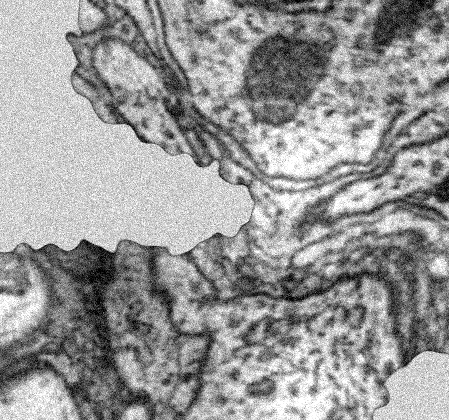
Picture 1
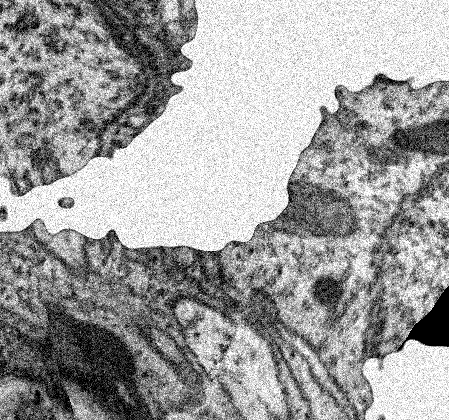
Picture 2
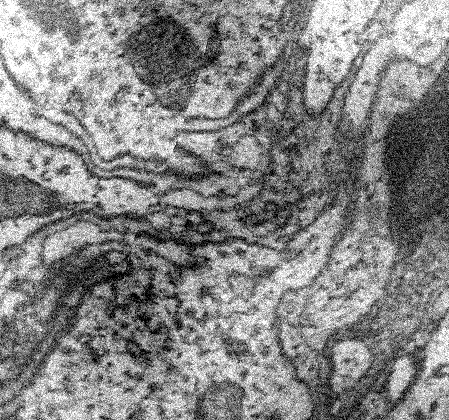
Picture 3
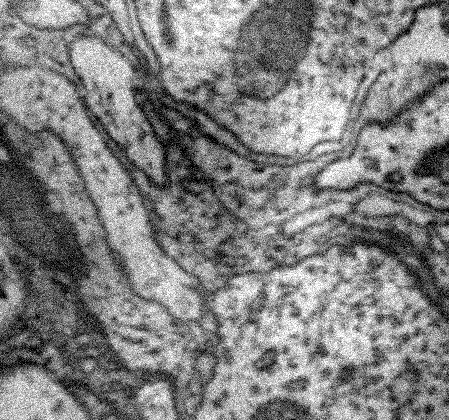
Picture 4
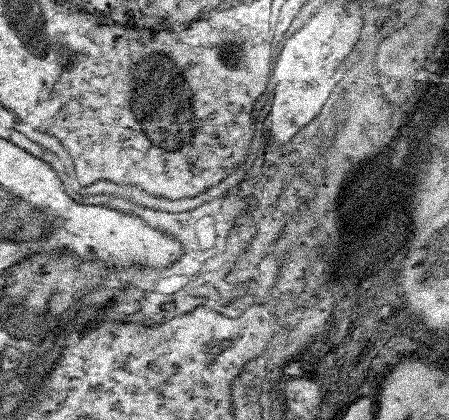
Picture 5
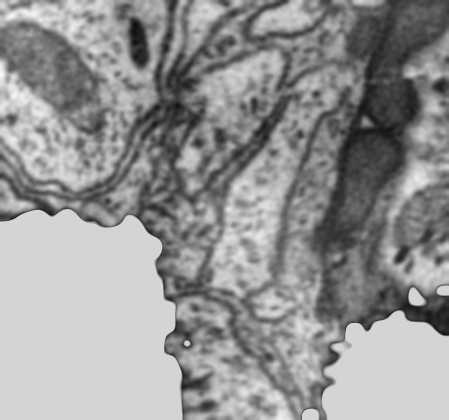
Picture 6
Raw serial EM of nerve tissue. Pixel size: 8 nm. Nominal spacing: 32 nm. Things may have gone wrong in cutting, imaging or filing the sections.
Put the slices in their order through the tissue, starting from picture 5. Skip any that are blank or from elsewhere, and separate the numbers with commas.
5, 2, 3, 1, 4, 6

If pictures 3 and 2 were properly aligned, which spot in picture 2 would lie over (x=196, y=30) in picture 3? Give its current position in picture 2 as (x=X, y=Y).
(x=326, y=242)

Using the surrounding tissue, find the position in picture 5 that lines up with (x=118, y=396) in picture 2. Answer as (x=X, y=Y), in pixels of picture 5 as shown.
(x=406, y=163)

